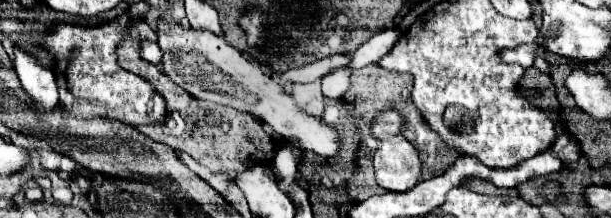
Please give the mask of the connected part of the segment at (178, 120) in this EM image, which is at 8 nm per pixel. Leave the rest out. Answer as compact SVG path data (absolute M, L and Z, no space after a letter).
M135 19L131 37L119 43L119 51L117 51L119 65L123 69L135 71L137 75L143 75L145 79L151 79L155 83L155 89L163 93L169 105L167 123L161 127L145 127L143 129L145 135L173 147L175 151L189 153L195 161L211 167L217 173L229 173L229 171L239 173L239 171L245 171L251 163L265 163L267 159L275 155L275 151L281 147L283 141L279 135L275 135L275 131L269 131L269 125L265 121L259 121L251 113L239 113L237 109L217 107L217 105L193 99L187 91L183 91L183 87L171 83L171 79L165 73L161 73L153 63L141 57L139 53L141 41L157 41L157 31L153 31L145 21Z

